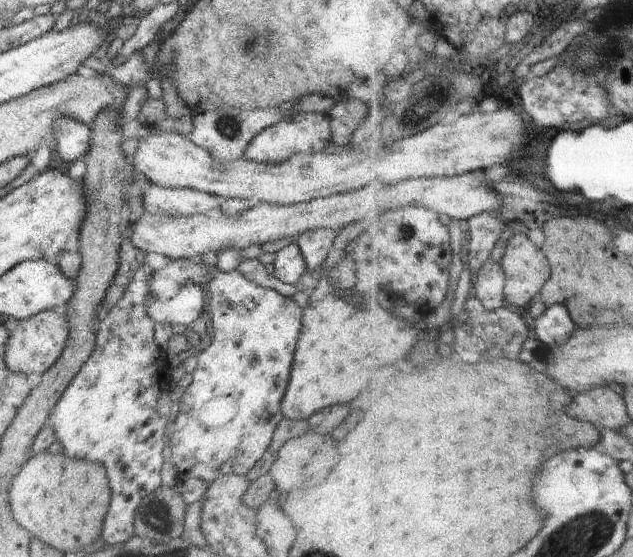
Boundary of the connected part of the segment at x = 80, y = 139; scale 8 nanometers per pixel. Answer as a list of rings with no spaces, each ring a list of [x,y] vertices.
[[[69,116],[58,117],[54,121],[55,152],[64,161],[71,163],[83,160],[89,149],[90,129],[80,121]]]

